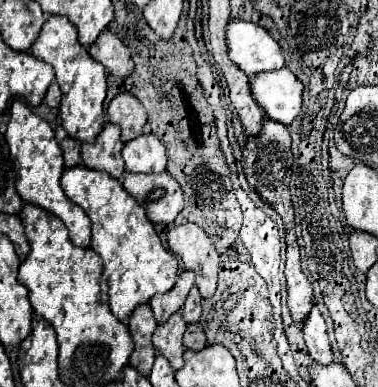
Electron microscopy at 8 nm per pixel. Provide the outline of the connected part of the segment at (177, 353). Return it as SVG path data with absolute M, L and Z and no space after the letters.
M175 312L167 324L159 324L153 332L155 350L159 350L169 360L173 370L179 370L183 366L183 332L185 322L181 318L181 312Z

